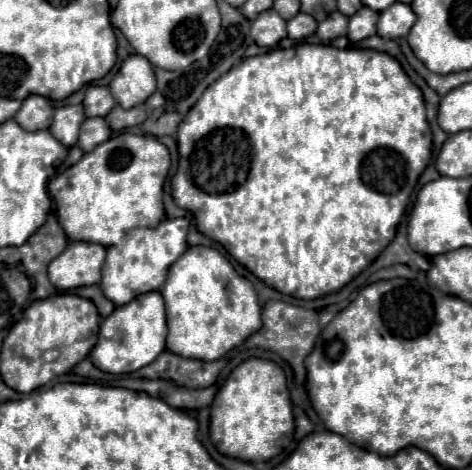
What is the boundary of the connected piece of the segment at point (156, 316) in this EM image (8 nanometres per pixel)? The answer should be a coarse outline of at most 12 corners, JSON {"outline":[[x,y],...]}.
{"outline":[[149,291],[101,321],[89,359],[133,373],[165,349],[165,303]]}

